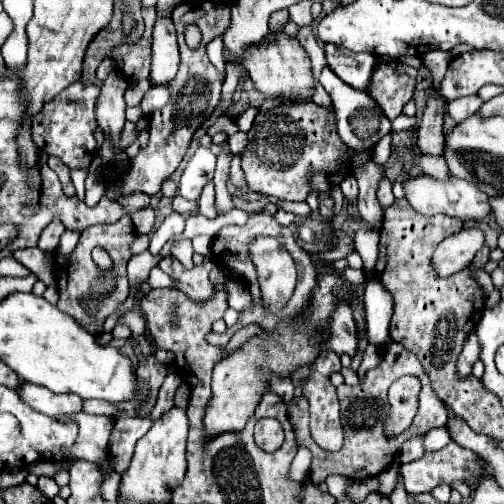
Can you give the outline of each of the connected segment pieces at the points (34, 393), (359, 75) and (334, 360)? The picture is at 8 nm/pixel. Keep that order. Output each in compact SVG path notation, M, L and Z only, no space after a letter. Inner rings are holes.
M21 382L17 394L33 410L43 412L51 418L67 412L81 412L81 404L83 404L83 400L77 394L53 394L51 390L45 390L43 386L29 382Z
M325 44L325 56L331 70L349 86L365 90L371 82L375 56L367 52L351 52L337 44Z
M325 350L313 362L311 376L303 384L303 396L311 404L311 434L313 434L313 440L317 442L317 446L321 446L323 450L331 450L331 452L339 450L341 444L343 444L343 428L341 428L341 422L339 422L339 400L337 400L335 386L329 382L329 374L339 372L339 370L341 370L339 356L331 350Z

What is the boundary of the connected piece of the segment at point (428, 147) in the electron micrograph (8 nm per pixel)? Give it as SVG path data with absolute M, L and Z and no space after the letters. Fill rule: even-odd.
M435 96L427 102L423 122L417 130L417 148L421 154L441 156L443 154L443 112L445 112L445 100Z

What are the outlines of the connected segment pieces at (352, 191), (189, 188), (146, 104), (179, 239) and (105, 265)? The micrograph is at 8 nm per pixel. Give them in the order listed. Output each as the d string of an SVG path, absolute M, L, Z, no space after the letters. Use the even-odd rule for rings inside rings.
M353 175L347 176L340 184L340 188L347 200L356 201L358 198L358 184Z
M199 146L195 156L189 160L187 168L183 170L179 182L179 194L185 200L197 200L201 188L207 184L207 180L213 178L213 172L215 172L215 154L209 148Z
M167 85L151 88L149 94L143 98L143 110L145 110L145 116L153 114L157 108L165 106L169 100L171 100L171 93Z
M175 236L173 238L177 244L175 244L175 248L173 248L173 256L177 258L177 260L181 260L181 264L185 266L185 268L193 268L195 264L193 264L193 260L191 260L191 254L193 254L193 248L191 248L191 240L187 240L187 238L183 238L183 236Z
M94 248L92 250L92 258L95 264L97 264L97 266L99 266L103 272L109 272L109 270L113 268L113 264L111 264L111 258L105 248Z

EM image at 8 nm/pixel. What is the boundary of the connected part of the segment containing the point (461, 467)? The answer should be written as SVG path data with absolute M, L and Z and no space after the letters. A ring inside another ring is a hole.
M451 442L445 448L441 448L439 452L425 454L421 460L401 464L401 474L403 474L405 488L409 494L423 494L423 492L431 492L435 486L439 486L443 482L447 482L447 484L453 484L457 480L469 482L469 484L477 482L477 478L481 478L481 474L485 474L485 462L477 452Z

